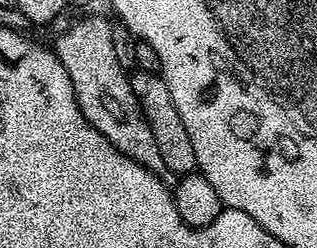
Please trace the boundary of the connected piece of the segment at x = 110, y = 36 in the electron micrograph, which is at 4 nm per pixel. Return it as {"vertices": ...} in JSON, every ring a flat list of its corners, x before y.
{"vertices":[[103,17,81,18,56,39,53,52,61,59,65,71,69,71,69,79,73,79,73,91,87,122,97,127,117,151,158,173,168,187,174,186,177,174,166,168,165,159,157,148,157,139,153,139,153,131,149,131,137,95,133,95,128,70,123,70,119,62,119,49,115,46,115,33,110,23]]}

